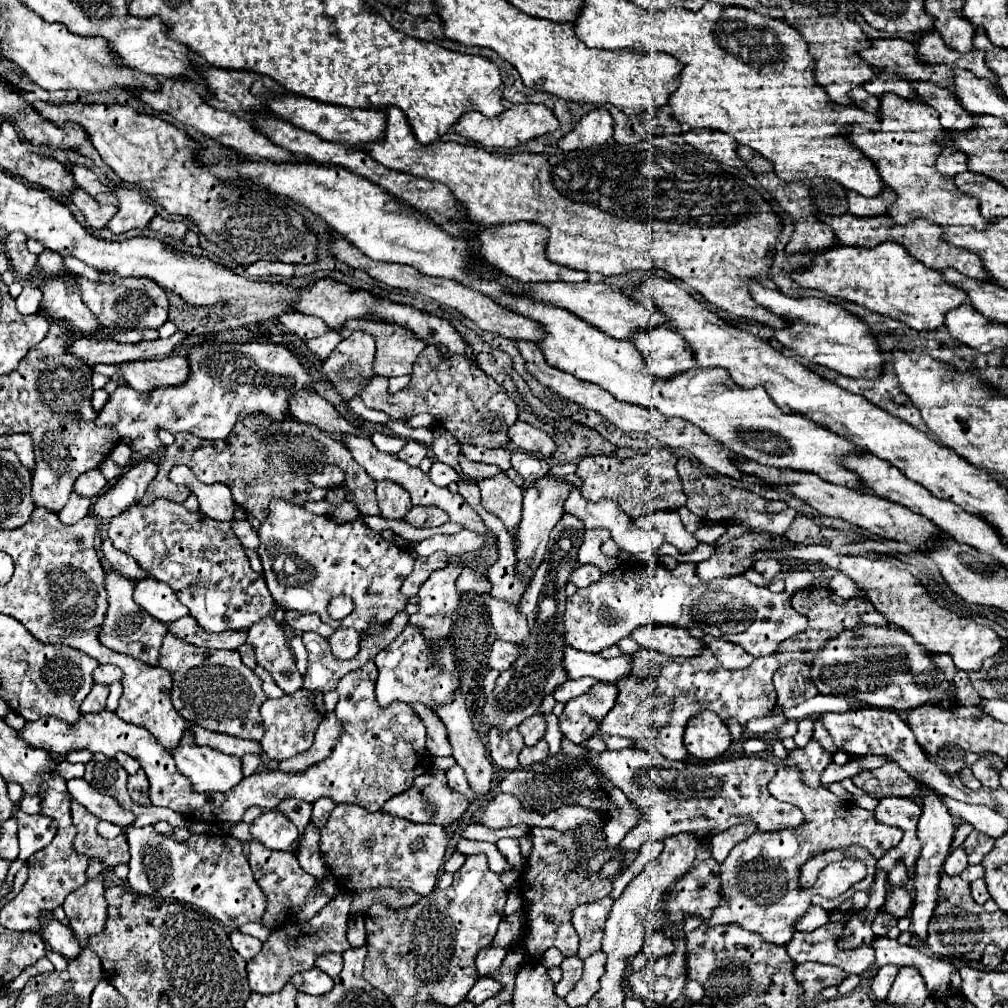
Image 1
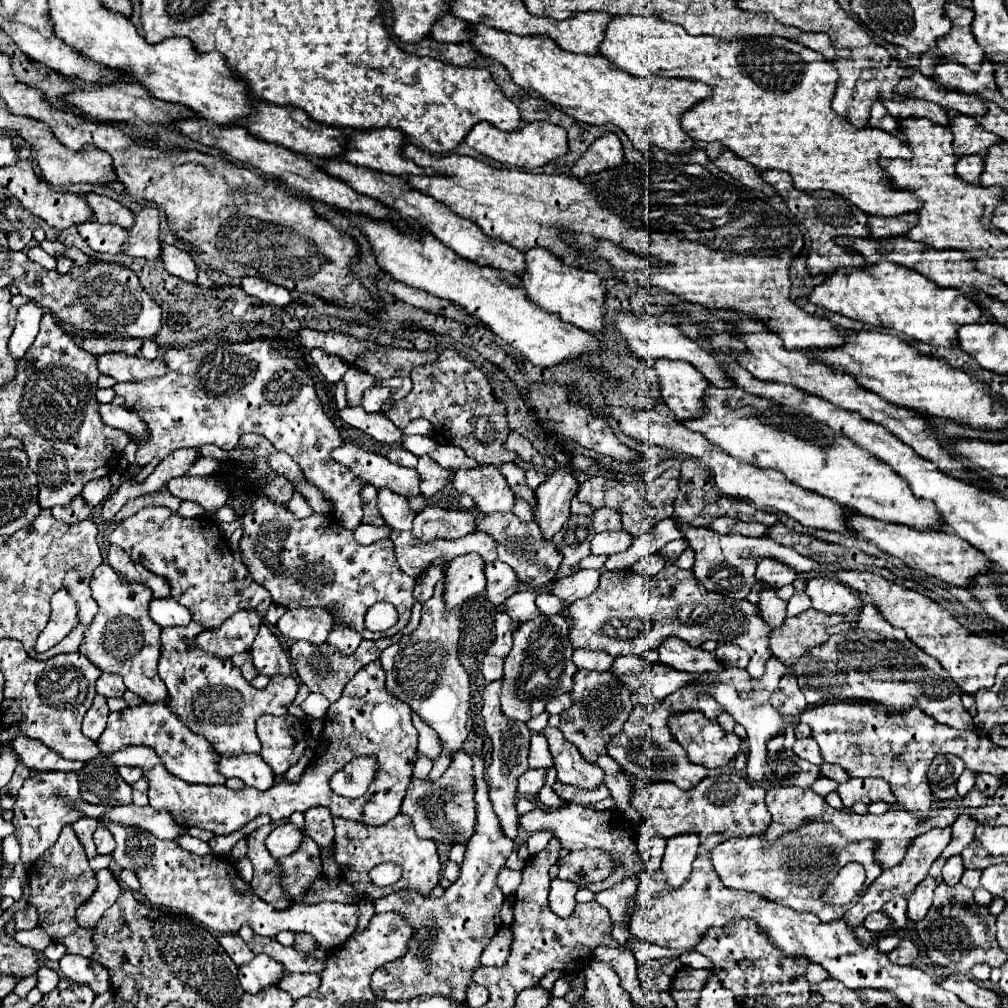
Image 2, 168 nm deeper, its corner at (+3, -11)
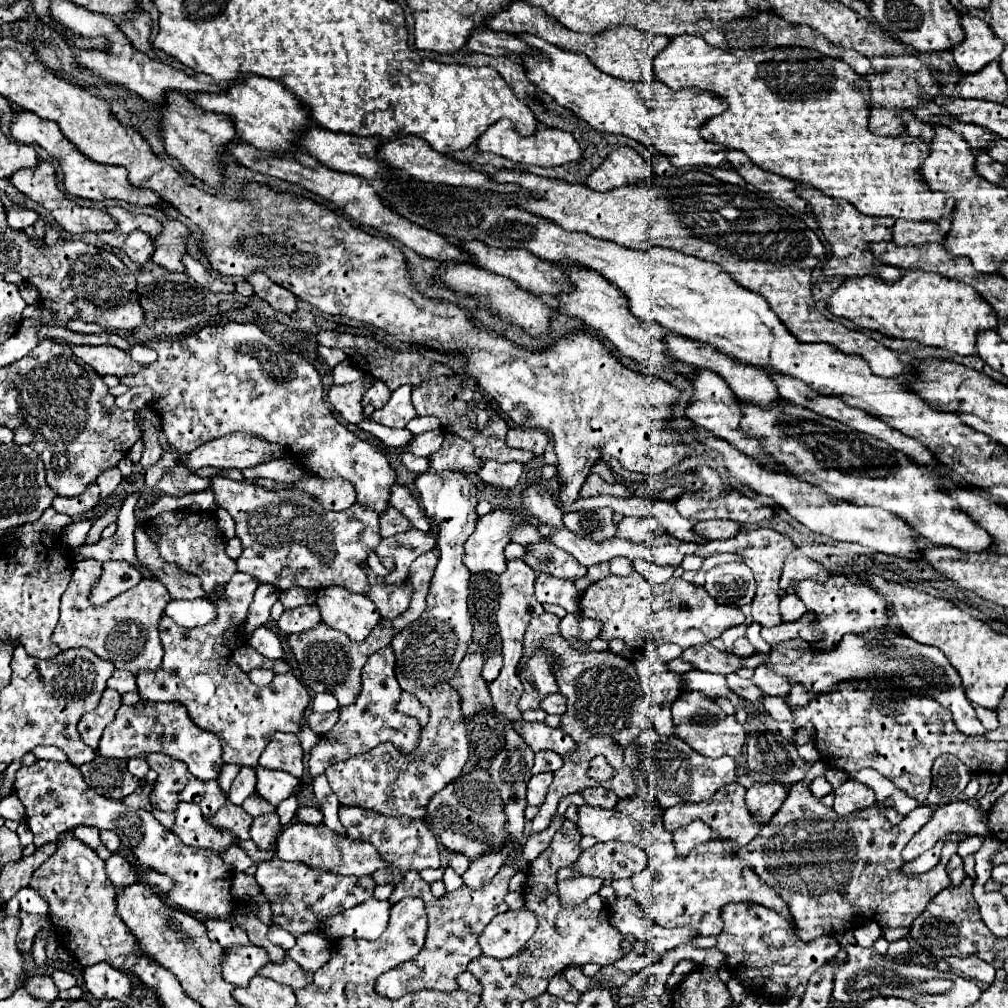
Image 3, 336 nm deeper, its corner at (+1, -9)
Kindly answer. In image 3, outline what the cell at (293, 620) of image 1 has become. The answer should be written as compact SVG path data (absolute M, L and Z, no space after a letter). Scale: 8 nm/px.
M301 605L295 609L285 609L279 619L279 629L287 635L291 633L305 633L321 623L319 607L317 605Z

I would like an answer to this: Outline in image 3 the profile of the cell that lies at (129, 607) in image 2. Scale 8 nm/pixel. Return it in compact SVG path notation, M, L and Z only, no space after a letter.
M83 559L75 565L71 583L67 585L61 597L61 617L51 635L51 641L65 649L87 647L105 661L111 661L115 669L129 671L137 675L139 671L155 671L161 665L163 647L159 639L159 621L163 617L165 605L171 601L167 589L157 579L143 577L139 585L131 587L127 593L121 593L107 601L101 607L89 603L89 589L99 577L101 563L95 559Z

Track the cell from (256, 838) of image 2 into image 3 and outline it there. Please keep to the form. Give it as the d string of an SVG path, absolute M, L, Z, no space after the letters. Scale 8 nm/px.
M271 813L271 815L261 815L253 819L251 825L251 839L255 841L255 845L263 851L271 849L271 845L277 839L277 833L281 831L281 823L279 823L279 815Z

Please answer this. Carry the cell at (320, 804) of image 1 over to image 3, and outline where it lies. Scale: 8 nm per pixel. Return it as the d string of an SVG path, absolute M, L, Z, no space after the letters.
M301 807L297 811L297 819L309 825L323 825L323 813L317 807Z

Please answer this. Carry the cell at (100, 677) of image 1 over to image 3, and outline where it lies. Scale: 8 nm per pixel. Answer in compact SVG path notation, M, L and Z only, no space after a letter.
M115 671L111 675L111 679L107 681L107 687L109 689L115 689L117 693L125 695L125 693L131 693L131 691L137 691L137 685L135 685L135 675L127 673L127 671Z

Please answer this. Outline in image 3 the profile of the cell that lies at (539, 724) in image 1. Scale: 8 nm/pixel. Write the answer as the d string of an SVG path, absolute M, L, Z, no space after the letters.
M539 751L539 753L535 753L533 773L543 773L543 771L553 773L553 771L557 771L561 767L563 767L563 759L555 751Z

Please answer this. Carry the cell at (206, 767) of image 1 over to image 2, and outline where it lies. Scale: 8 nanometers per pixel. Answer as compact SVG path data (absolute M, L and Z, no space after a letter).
M141 703L137 707L127 707L123 711L109 713L107 729L97 741L101 753L121 751L131 745L147 745L155 749L165 769L187 783L201 783L201 785L225 783L225 775L221 775L217 769L219 755L213 749L213 745L203 735L189 731L165 703Z

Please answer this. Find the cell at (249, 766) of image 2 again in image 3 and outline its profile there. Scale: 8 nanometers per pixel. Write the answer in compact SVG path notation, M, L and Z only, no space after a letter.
M261 765L253 767L253 771L257 775L257 793L271 805L277 807L283 799L297 793L297 787L299 787L297 777L285 771L269 771L269 769L263 769Z

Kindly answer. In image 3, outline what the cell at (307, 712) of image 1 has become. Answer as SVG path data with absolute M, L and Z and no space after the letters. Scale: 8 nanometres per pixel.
M273 733L267 749L259 759L259 765L301 777L305 765L303 765L303 751L299 739L289 733Z

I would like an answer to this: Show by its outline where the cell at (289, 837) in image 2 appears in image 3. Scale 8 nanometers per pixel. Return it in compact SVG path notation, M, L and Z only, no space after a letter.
M289 823L277 837L275 855L283 861L301 861L301 863L307 863L309 867L329 869L339 875L371 875L383 865L383 859L379 857L375 849L371 849L369 843L351 841L349 837L341 839L325 825L313 827L307 823Z

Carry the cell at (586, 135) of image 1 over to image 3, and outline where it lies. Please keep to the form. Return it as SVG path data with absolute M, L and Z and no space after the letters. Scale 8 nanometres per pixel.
M623 147L611 151L611 157L607 157L591 177L587 177L585 185L593 191L609 191L619 185L645 181L651 175L653 169L641 159L641 155L631 147Z

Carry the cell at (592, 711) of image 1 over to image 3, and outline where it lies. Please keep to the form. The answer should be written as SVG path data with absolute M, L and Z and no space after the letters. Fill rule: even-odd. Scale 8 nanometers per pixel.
M543 613L531 619L527 627L527 633L523 639L523 657L517 665L519 669L525 665L525 659L531 655L531 651L539 643L543 643L559 661L555 677L557 677L559 693L567 697L567 711L561 717L559 729L563 729L567 735L573 737L579 751L575 757L563 759L565 761L563 773L553 773L553 783L551 783L551 789L547 791L545 803L539 807L539 813L531 821L531 835L541 833L549 827L549 821L553 819L557 811L557 803L561 801L561 797L567 797L569 793L577 793L587 787L605 787L605 789L615 791L619 799L625 799L625 797L631 797L635 791L641 791L643 789L641 781L635 781L633 773L627 767L623 767L623 749L631 743L635 735L651 727L651 719L639 713L639 705L643 703L645 693L641 689L635 665L629 659L623 659L611 651L581 653L581 651L571 649L559 633L559 617L551 613ZM597 755L603 755L607 763L615 769L615 775L609 781L597 783L595 779L587 775L591 767L591 759Z

